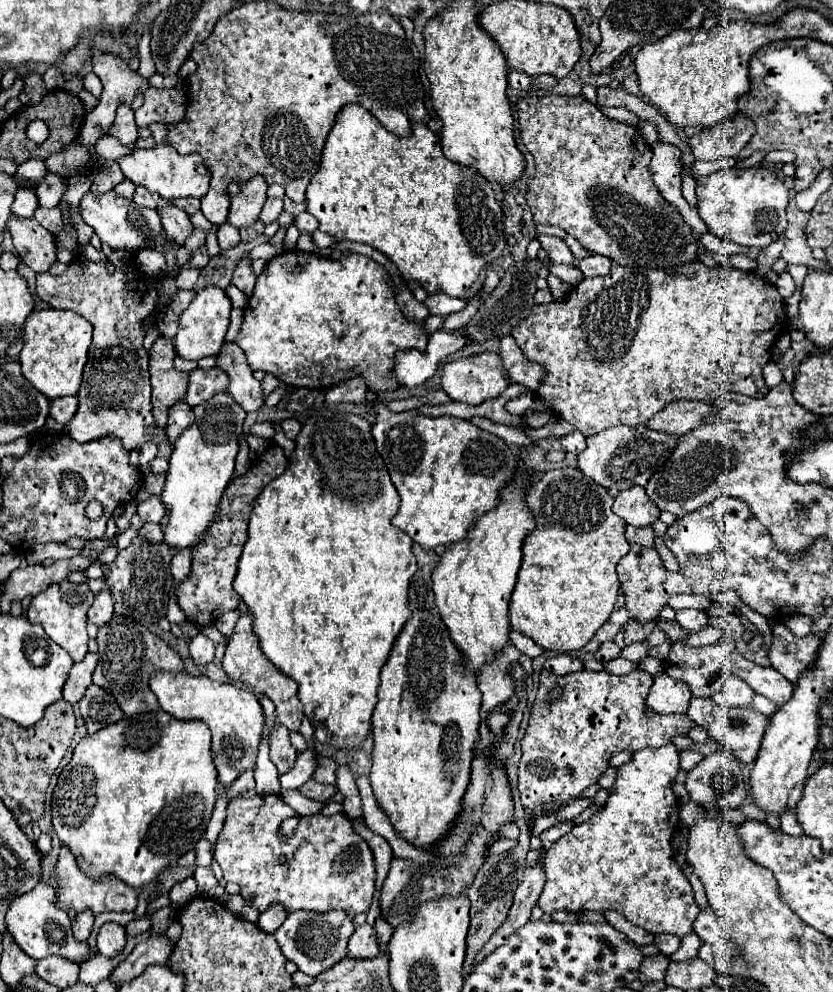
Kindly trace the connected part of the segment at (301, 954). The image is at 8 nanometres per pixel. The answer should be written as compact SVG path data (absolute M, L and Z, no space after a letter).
M301 910L301 912L291 912L273 936L287 960L295 962L301 972L309 976L317 976L347 956L347 940L353 934L353 930L355 930L353 920L349 920L345 912L329 910L319 914L319 912Z

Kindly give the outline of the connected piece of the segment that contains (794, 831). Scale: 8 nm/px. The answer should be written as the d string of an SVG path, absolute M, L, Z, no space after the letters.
M789 810L789 812L783 812L779 814L779 820L781 820L781 830L791 834L791 836L801 836L803 830L801 830L801 824L797 822L797 812L795 810Z

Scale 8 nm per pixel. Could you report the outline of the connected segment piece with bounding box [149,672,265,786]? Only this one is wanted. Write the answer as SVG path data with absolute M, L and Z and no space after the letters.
M155 674L149 680L151 690L155 692L161 708L177 720L201 720L209 726L213 734L211 752L213 764L219 772L217 782L221 786L231 786L233 780L245 770L255 770L257 748L261 742L265 714L257 696L249 690L243 690L233 684L213 682L205 676L183 674Z

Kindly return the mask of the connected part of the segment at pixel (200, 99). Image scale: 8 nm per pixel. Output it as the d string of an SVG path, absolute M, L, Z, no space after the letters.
M251 2L251 4L243 4L241 8L233 8L229 14L221 16L217 20L211 36L207 40L203 40L201 44L193 46L191 58L197 62L197 72L193 76L189 76L189 80L187 80L189 86L191 86L189 104L187 104L187 122L183 126L169 128L169 144L173 148L177 148L179 154L189 154L189 152L199 154L203 158L205 166L209 166L211 186L209 186L207 196L201 198L201 212L213 224L225 222L225 220L215 220L215 202L223 202L223 190L227 188L229 182L233 182L235 174L263 176L267 180L267 184L285 186L285 192L293 202L303 202L305 200L305 188L307 188L309 180L313 178L313 174L319 170L323 144L325 144L333 124L337 122L337 114L349 104L361 104L395 136L411 136L411 128L415 124L427 124L431 120L429 112L423 104L423 92L425 90L419 82L419 52L417 52L415 44L407 38L401 24L387 10L381 10L381 12L375 12L375 14L371 14L371 12L359 14L357 18L341 18L341 16L335 16L335 14L319 14L319 12L289 12L289 10L283 10L275 4Z

